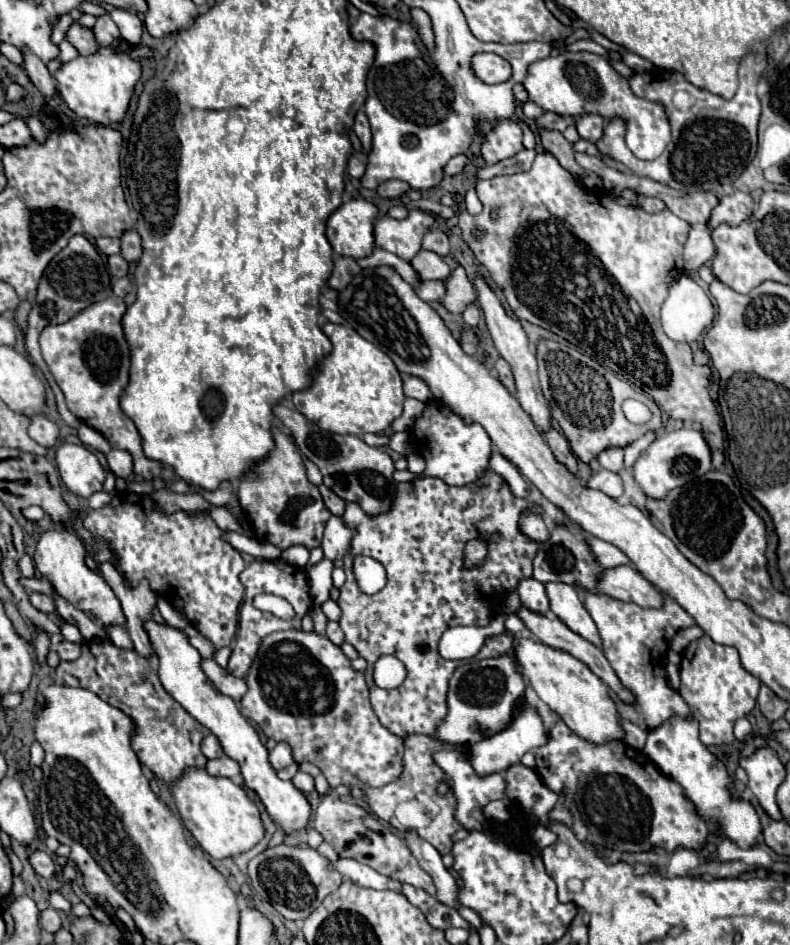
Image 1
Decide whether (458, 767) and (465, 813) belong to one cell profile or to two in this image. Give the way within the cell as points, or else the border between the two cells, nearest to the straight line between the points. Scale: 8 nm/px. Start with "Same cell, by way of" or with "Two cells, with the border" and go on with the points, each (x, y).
Same cell, by way of (463, 790)

